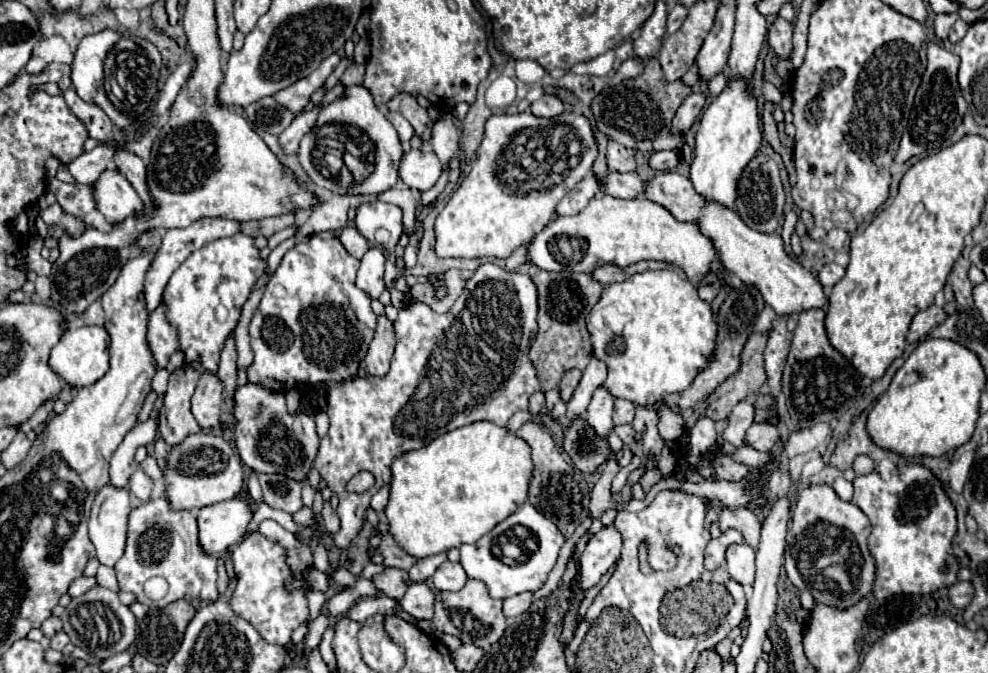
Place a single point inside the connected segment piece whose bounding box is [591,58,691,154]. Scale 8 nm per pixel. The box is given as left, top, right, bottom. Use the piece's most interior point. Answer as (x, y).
(637, 113)

